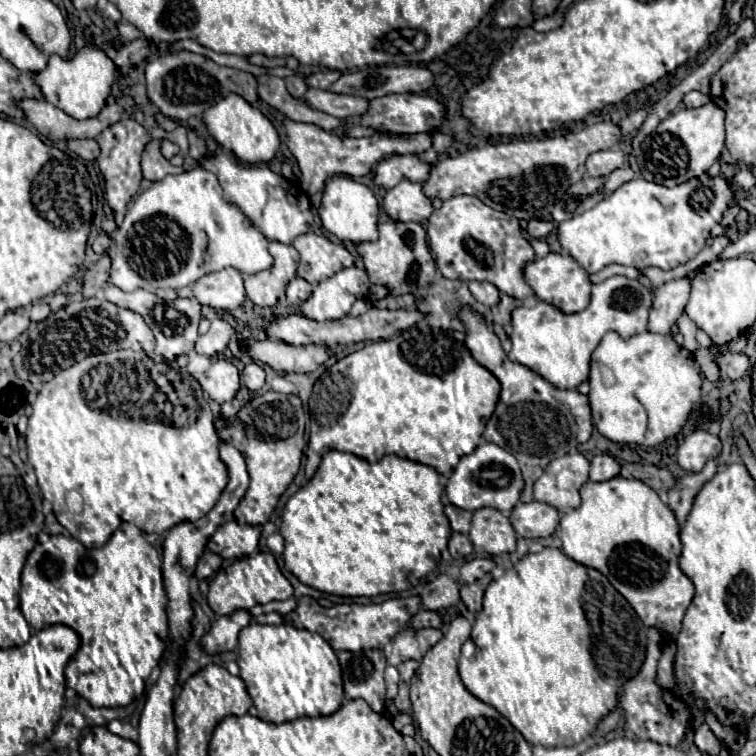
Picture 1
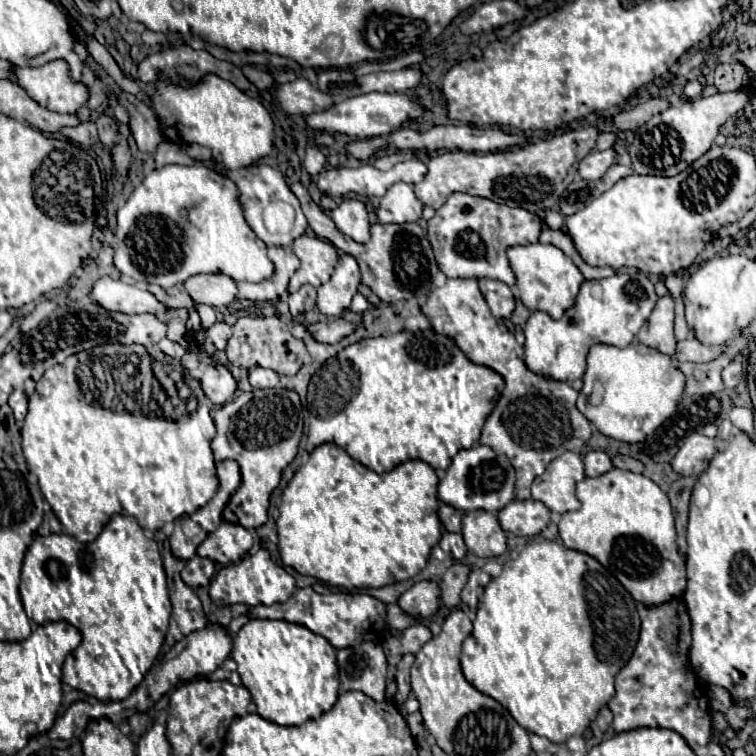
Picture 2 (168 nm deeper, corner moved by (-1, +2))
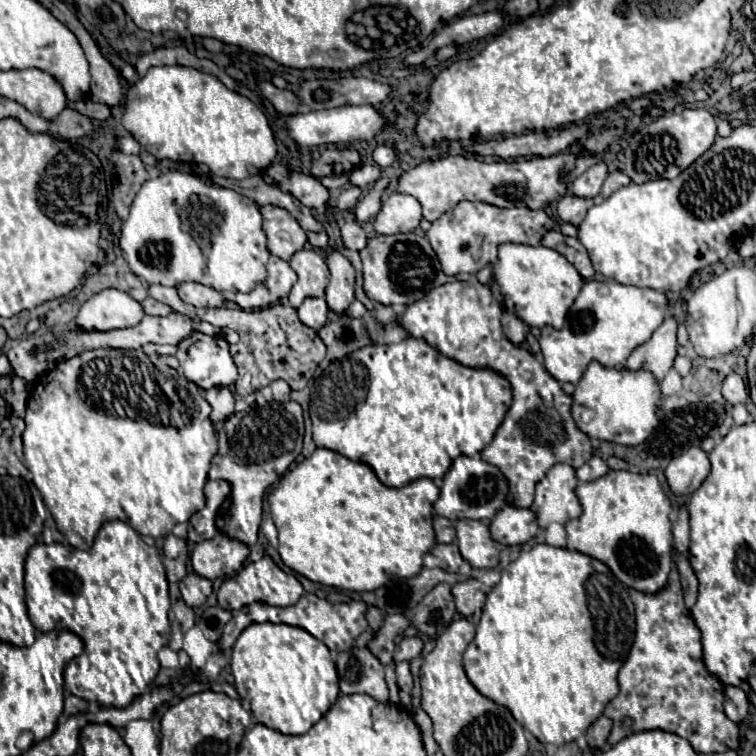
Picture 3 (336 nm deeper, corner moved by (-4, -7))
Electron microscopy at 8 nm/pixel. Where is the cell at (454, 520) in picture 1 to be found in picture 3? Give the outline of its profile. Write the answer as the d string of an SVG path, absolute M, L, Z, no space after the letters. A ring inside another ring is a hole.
M435 515L433 517L433 529L435 529L435 541L437 543L453 543L453 539L455 539L455 525L449 519Z

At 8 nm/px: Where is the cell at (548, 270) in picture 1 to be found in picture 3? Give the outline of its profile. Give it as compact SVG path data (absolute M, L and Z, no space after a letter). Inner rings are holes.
M503 243L499 245L497 263L493 269L493 277L487 283L495 299L503 303L509 311L519 315L523 323L531 327L551 325L561 329L567 317L569 307L573 305L577 293L583 287L583 279L577 269L555 249L537 245L517 245L517 243Z

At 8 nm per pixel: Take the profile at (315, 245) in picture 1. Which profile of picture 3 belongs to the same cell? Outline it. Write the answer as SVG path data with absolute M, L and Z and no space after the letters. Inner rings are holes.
M297 251L291 261L291 269L297 273L297 283L289 293L289 303L297 309L305 297L325 297L325 287L329 283L329 269L325 257L315 251Z

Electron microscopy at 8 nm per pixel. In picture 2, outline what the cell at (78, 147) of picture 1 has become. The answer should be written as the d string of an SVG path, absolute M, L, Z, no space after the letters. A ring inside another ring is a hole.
M86 120L82 122L80 126L74 126L74 128L62 128L62 134L80 144L80 146L94 146L98 142L98 132L96 132L96 124L92 120Z

